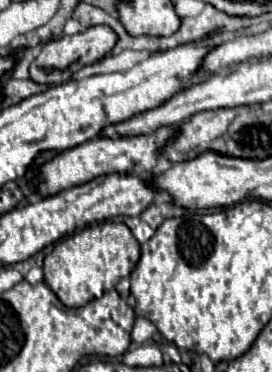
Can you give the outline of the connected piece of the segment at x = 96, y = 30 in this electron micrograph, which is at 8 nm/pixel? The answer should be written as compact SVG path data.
M97 25L97 27L89 27L89 29L83 31L83 33L77 33L77 35L71 35L71 37L61 37L61 39L57 39L57 41L51 41L51 43L47 43L47 45L41 49L41 53L39 53L39 55L35 57L35 61L31 63L31 67L29 67L31 79L33 79L35 83L41 83L41 85L57 85L57 83L63 81L61 75L67 75L69 67L71 67L73 63L77 63L83 55L85 55L85 59L91 59L91 63L97 63L97 61L101 61L105 55L111 53L111 49L115 47L117 39L119 39L119 37L117 37L117 33L115 33L111 27L107 27L107 25Z

